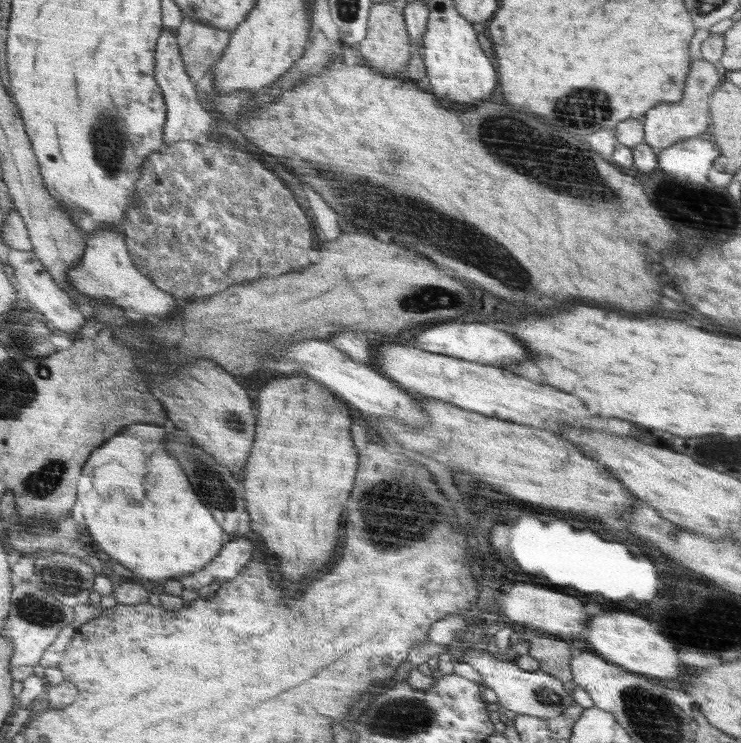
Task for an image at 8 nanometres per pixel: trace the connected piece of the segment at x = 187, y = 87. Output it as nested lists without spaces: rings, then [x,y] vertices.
[[[165,28],[160,35],[156,50],[155,75],[167,100],[168,126],[166,128],[168,128],[168,134],[165,136],[168,136],[168,144],[174,144],[178,140],[208,138],[207,136],[213,135],[212,132],[220,124],[220,117],[222,116],[206,107],[203,96],[192,85],[191,78],[187,75],[181,59],[182,54],[177,43],[177,35],[166,31]]]

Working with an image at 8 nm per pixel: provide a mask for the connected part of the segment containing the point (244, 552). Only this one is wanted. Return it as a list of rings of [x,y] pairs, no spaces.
[[[233,535],[228,544],[224,544],[222,550],[210,563],[204,572],[194,572],[192,576],[182,578],[183,588],[194,590],[200,586],[208,586],[214,580],[226,582],[239,573],[240,568],[252,558],[252,540],[244,536]]]

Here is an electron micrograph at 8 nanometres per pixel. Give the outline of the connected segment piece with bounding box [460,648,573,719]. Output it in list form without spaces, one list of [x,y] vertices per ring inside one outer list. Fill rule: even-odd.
[[[474,648],[466,651],[464,660],[460,662],[473,666],[474,670],[481,676],[482,685],[494,690],[498,697],[498,708],[501,710],[508,709],[517,715],[552,719],[562,715],[572,705],[573,698],[567,685],[553,674],[548,674],[543,670],[526,672],[526,670],[520,670],[516,663],[506,657],[476,652]]]

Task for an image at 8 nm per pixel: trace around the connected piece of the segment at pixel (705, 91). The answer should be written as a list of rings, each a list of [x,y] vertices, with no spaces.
[[[696,60],[692,62],[696,68],[692,68],[692,80],[688,80],[688,90],[683,99],[676,103],[660,103],[643,116],[643,142],[649,144],[656,152],[671,147],[672,144],[681,140],[696,137],[702,132],[706,133],[706,128],[710,126],[710,116],[708,116],[708,102],[712,98],[712,92],[716,90],[720,76],[716,74],[716,68],[707,60]]]

